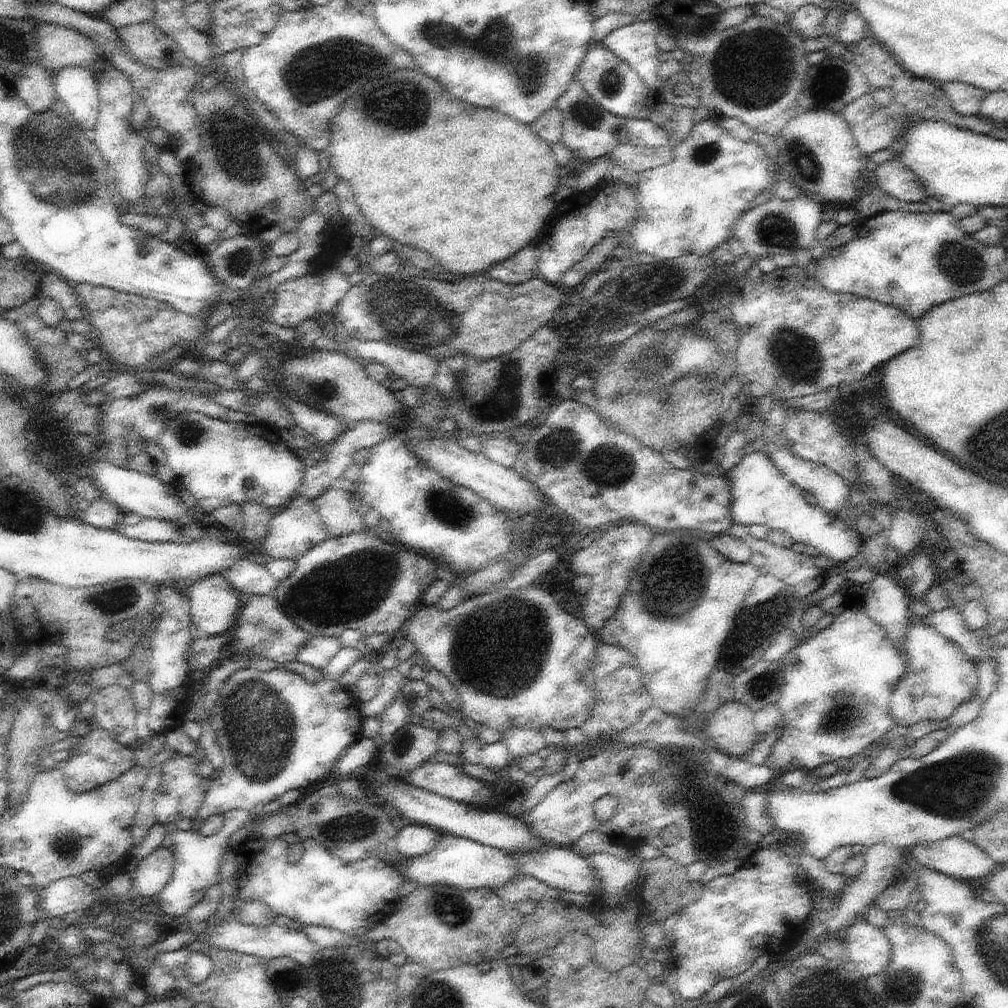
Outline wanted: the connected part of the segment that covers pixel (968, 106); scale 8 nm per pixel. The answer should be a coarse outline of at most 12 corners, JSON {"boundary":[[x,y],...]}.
{"boundary":[[962,82],[944,83],[951,107],[978,115],[988,92]]}

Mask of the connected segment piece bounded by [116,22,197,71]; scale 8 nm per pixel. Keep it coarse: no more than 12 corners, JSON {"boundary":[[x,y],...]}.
{"boundary":[[153,22],[116,30],[130,53],[156,71],[197,68]]}

